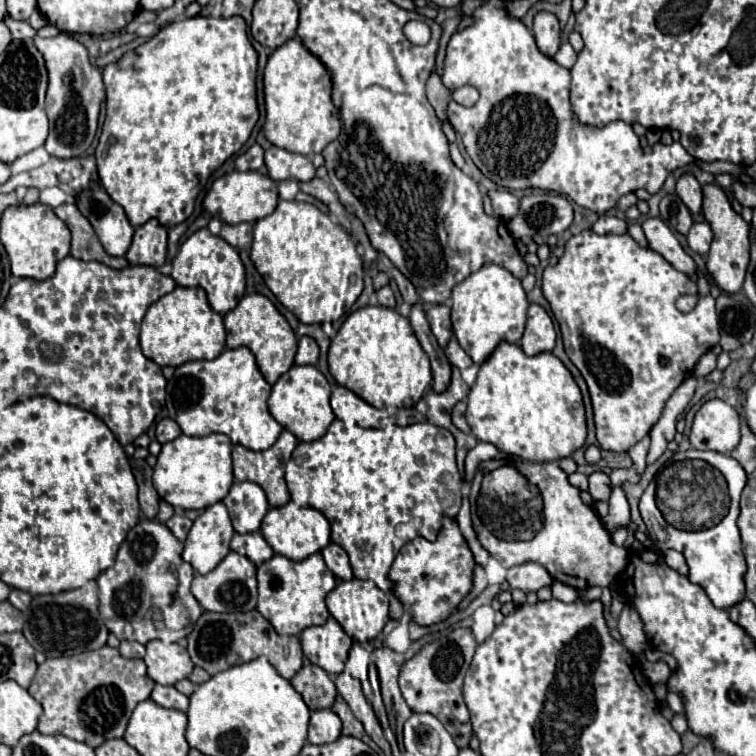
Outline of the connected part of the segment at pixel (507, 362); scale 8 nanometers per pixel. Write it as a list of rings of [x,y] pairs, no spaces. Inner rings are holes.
[[[501,342],[497,346],[497,350],[479,366],[477,382],[473,384],[473,388],[467,396],[465,416],[467,416],[467,424],[471,426],[473,434],[479,440],[491,442],[501,452],[511,454],[511,456],[519,456],[519,458],[535,462],[535,464],[567,458],[575,450],[579,450],[587,438],[587,424],[585,424],[585,408],[583,408],[583,400],[581,400],[581,390],[575,384],[571,372],[551,352],[527,356],[527,354],[523,354],[519,344]]]

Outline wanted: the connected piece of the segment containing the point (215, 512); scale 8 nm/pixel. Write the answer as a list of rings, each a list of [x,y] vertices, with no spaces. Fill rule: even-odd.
[[[223,502],[209,506],[191,526],[183,560],[193,566],[197,574],[209,574],[229,554],[229,542],[235,530]]]

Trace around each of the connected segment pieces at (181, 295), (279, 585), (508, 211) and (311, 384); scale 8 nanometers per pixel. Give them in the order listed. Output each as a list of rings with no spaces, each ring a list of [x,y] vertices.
[[[177,286],[153,302],[141,324],[141,350],[159,366],[181,366],[191,360],[213,360],[225,350],[223,316],[213,312],[203,288]]]
[[[319,552],[311,554],[303,562],[293,562],[285,556],[273,556],[257,566],[259,602],[257,610],[275,628],[277,634],[299,636],[309,626],[321,626],[329,618],[325,596],[337,586],[335,576],[327,570]]]
[[[489,190],[487,196],[491,198],[491,206],[497,218],[511,218],[515,210],[519,208],[519,198],[515,198],[511,192],[499,192],[499,190]]]
[[[291,366],[291,370],[285,372],[273,386],[273,392],[269,396],[269,412],[299,442],[313,442],[319,440],[335,420],[329,406],[329,394],[329,382],[315,366]]]

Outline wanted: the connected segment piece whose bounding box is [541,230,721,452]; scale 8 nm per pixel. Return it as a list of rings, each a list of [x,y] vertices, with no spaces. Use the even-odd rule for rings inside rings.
[[[593,230],[573,236],[565,244],[565,254],[559,262],[543,270],[541,282],[543,296],[559,322],[565,352],[587,382],[599,446],[611,452],[629,452],[661,418],[665,402],[691,376],[697,360],[719,344],[715,298],[707,294],[691,312],[679,312],[675,306],[677,298],[697,294],[697,284],[687,274],[675,270],[651,248],[637,246],[629,234],[599,236]]]

